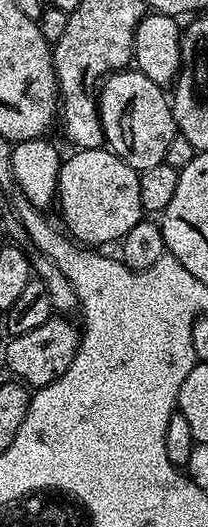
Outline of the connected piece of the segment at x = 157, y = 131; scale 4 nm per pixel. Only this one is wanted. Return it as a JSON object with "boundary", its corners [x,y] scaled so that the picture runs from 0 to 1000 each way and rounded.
{"boundary":[[[654,131],[548,135],[476,165],[476,209],[519,285],[558,290],[591,306],[611,306],[611,313],[644,317],[663,328],[726,321],[726,313],[788,309],[803,275],[822,275],[822,260],[841,260],[861,252],[851,231],[817,216],[817,190],[803,186],[798,175],[788,180],[774,173],[788,173],[779,159],[726,154],[726,146],[707,146]]]}

